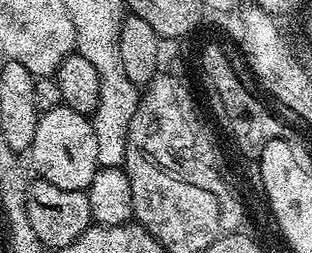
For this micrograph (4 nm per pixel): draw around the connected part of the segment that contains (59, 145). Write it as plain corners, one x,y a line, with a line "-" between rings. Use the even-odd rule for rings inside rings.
63,106
39,113
34,130
34,142
30,149
31,167
36,167
35,175
46,182
54,182
54,186
62,186
62,190
87,190
94,178
98,162
98,138
94,138
94,126
91,119
78,110
70,110

